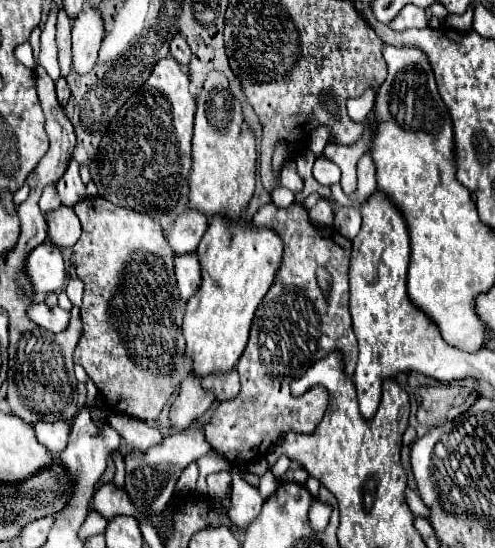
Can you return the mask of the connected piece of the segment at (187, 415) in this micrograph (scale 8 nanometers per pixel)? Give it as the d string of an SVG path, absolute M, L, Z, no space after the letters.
M189 375L181 383L181 391L169 409L171 427L177 431L185 431L185 427L197 423L197 419L211 407L211 403L213 395L205 393L199 381L193 375Z

